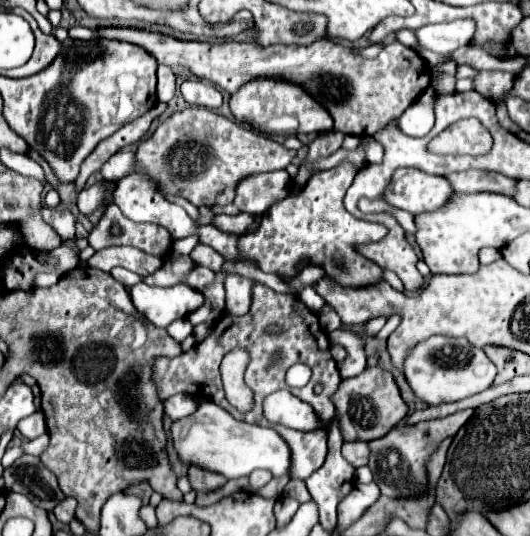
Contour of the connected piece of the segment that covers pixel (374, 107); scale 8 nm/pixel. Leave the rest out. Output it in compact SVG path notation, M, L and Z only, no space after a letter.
M100 27L94 33L104 39L118 39L118 41L140 45L150 55L154 55L158 63L168 65L168 67L186 67L196 77L206 79L212 85L216 85L228 93L234 93L238 87L242 87L246 81L250 81L254 77L282 77L282 79L294 81L328 109L328 113L334 119L336 131L342 131L346 135L356 135L356 137L374 135L386 123L390 123L392 119L398 119L406 111L406 107L412 105L412 101L416 101L424 93L424 89L430 85L430 69L428 69L426 61L414 49L404 47L396 39L384 41L384 49L376 59L364 59L362 55L352 53L352 45L348 41L332 41L332 39L322 39L322 41L316 41L316 43L304 45L304 47L298 47L298 45L258 47L256 43L240 43L240 41L224 41L224 43L180 41L180 39L174 39L164 33L154 33L154 31L136 29L136 27Z

